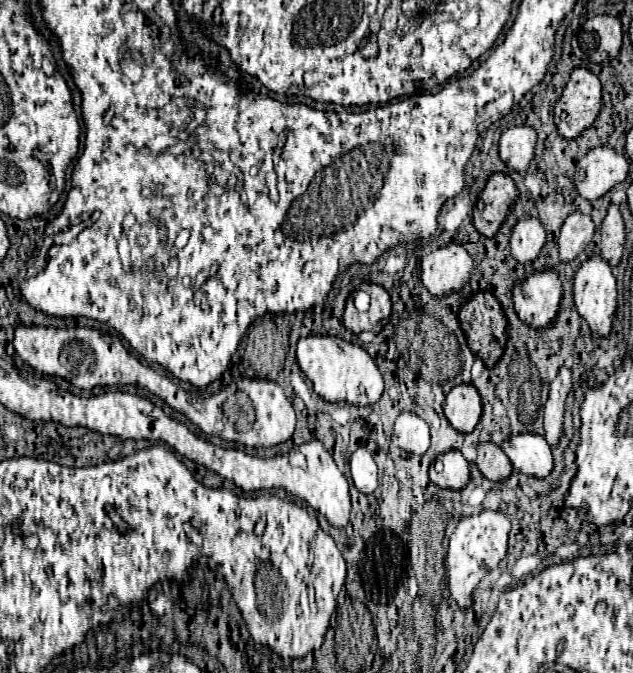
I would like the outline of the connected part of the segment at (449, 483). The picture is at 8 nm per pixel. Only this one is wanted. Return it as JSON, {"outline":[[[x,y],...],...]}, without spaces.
{"outline":[[[456,450],[440,454],[432,464],[430,464],[430,480],[438,484],[440,488],[450,488],[450,490],[460,490],[466,486],[470,478],[468,462],[464,456]]]}

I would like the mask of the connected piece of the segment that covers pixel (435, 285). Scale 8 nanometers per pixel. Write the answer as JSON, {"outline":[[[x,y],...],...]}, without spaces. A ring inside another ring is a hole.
{"outline":[[[462,244],[442,246],[420,260],[420,278],[432,296],[446,296],[462,288],[470,274],[472,258]]]}

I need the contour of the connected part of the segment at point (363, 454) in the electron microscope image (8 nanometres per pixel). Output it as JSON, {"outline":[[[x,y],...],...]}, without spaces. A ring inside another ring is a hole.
{"outline":[[[358,448],[352,456],[350,456],[350,472],[352,472],[352,480],[354,486],[362,492],[362,494],[370,494],[376,490],[378,486],[378,478],[376,478],[376,462],[372,458],[372,454],[366,448]]]}

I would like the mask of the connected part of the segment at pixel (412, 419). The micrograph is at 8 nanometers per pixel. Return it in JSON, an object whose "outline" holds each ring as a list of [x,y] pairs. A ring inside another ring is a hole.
{"outline":[[[400,412],[394,422],[392,444],[414,454],[424,454],[430,446],[428,424],[414,412]]]}

